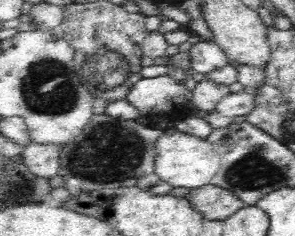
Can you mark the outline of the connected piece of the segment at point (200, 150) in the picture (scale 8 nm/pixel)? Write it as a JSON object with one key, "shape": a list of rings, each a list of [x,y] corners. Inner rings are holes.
{"shape":[[[171,126],[161,131],[155,144],[155,150],[154,173],[163,182],[171,184],[173,188],[198,189],[212,184],[212,178],[217,174],[222,163],[220,154],[209,142],[196,136],[183,134]]]}

